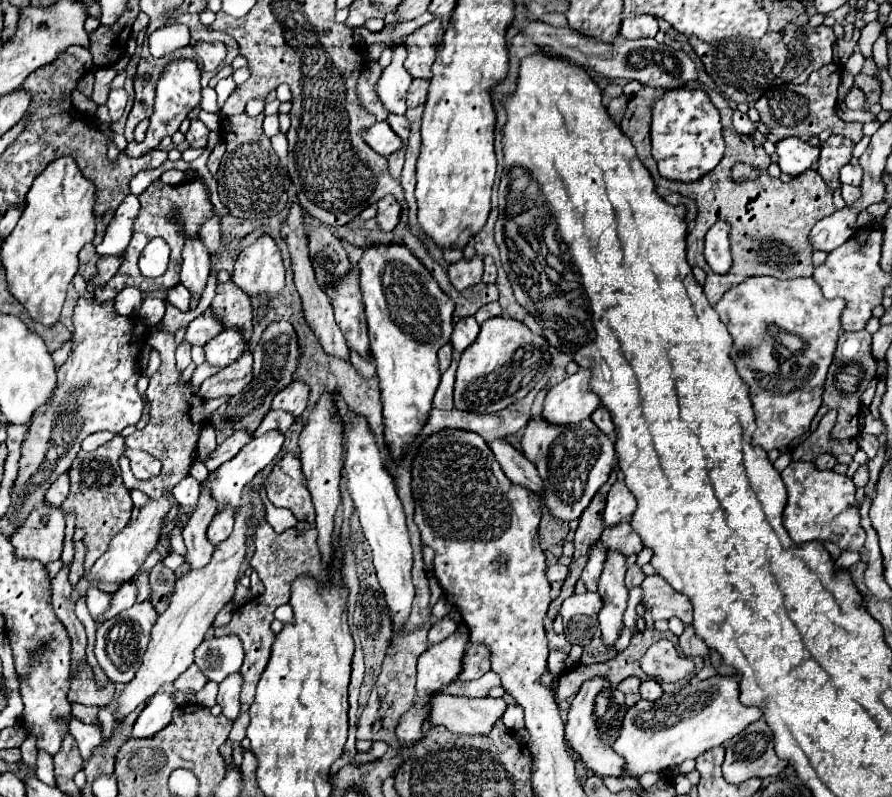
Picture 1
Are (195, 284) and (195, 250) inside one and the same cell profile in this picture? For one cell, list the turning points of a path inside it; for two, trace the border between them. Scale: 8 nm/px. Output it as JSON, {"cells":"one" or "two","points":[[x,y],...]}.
{"cells":"one","points":[[201,280]]}

